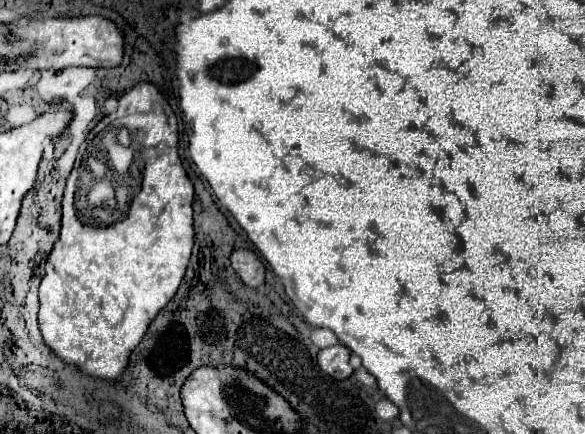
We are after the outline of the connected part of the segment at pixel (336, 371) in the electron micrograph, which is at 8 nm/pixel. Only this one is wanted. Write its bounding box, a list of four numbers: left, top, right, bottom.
[318,345,354,379]

